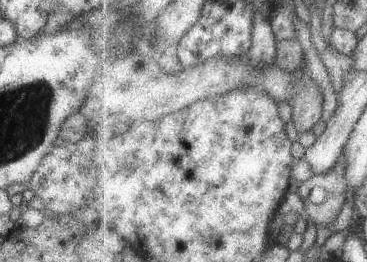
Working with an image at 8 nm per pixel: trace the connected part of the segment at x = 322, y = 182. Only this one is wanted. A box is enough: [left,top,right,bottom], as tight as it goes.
[297,154,348,227]

